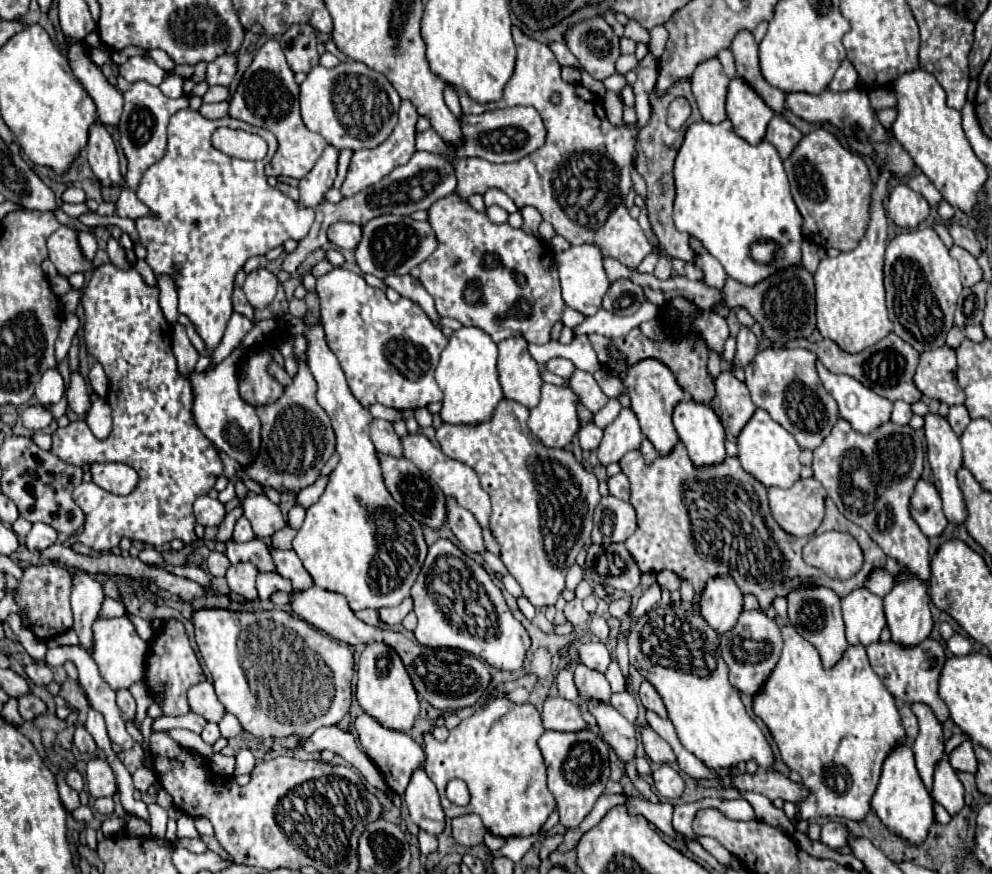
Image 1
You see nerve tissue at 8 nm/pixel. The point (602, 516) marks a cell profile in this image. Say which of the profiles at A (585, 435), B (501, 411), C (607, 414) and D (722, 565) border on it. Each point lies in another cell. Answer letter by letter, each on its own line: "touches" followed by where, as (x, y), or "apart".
A: apart
B: touches (592, 518)
C: apart
D: touches (637, 520)

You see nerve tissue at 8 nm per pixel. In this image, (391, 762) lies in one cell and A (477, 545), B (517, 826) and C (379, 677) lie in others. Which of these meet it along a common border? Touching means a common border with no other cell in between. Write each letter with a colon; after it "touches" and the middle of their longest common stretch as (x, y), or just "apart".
A: apart
B: touches (424, 755)
C: touches (382, 724)

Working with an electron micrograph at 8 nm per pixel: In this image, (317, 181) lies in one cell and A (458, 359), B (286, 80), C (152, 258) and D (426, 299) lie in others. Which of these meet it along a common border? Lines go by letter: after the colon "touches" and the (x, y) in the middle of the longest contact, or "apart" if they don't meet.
A: apart
B: touches (315, 162)
C: touches (305, 206)
D: apart

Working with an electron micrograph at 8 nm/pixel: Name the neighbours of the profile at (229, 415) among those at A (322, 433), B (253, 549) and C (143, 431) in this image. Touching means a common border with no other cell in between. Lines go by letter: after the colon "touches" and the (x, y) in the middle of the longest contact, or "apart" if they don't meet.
A: touches (260, 437)
B: apart
C: touches (195, 419)

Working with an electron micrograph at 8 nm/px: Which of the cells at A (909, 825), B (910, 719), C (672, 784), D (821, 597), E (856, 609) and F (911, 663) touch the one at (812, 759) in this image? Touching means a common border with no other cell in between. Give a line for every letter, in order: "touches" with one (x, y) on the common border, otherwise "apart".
A: touches (881, 769)
B: touches (901, 722)
C: apart
D: touches (817, 648)
E: touches (858, 643)
F: touches (879, 677)

